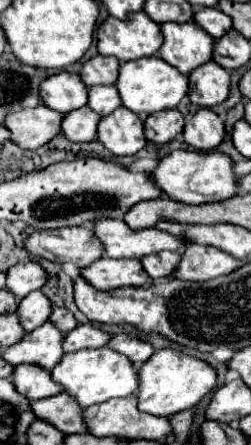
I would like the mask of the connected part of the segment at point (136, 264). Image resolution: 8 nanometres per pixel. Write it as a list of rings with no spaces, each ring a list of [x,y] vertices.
[[[100,257],[88,267],[80,269],[80,277],[92,287],[96,287],[98,291],[112,291],[118,287],[126,287],[126,285],[114,285],[114,283],[136,283],[140,287],[152,283],[152,279],[144,275],[140,261],[132,261],[132,259]]]

